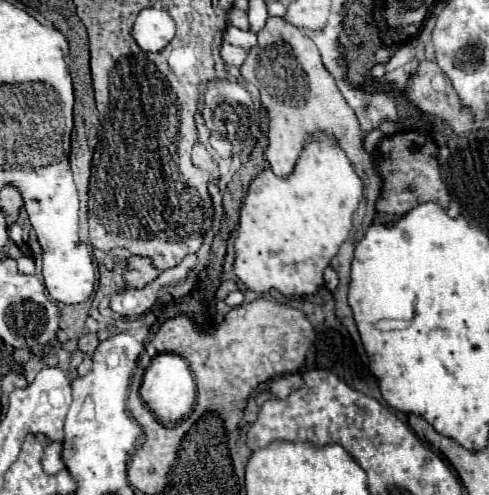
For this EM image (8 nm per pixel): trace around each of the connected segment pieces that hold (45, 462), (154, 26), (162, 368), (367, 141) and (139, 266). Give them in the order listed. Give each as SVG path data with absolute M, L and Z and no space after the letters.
M52 441L46 445L44 457L42 457L42 467L48 475L58 475L60 471L66 469L62 463L62 443Z
M142 9L134 21L132 37L140 49L158 53L174 39L174 21L162 9Z
M174 353L156 355L144 373L140 397L146 403L146 407L156 415L156 419L164 425L174 425L174 423L186 419L186 415L190 415L190 411L196 403L196 383L194 383L194 375L192 375L186 359L182 359L180 355L174 355Z
M380 129L368 131L366 137L364 137L364 149L366 149L368 153L374 153L374 147L378 147L378 143L380 143L382 139L384 139L384 133L382 133Z
M132 257L130 259L130 271L124 273L124 279L130 287L144 287L152 279L156 279L158 275L160 275L160 271L154 269L154 265L148 259Z

